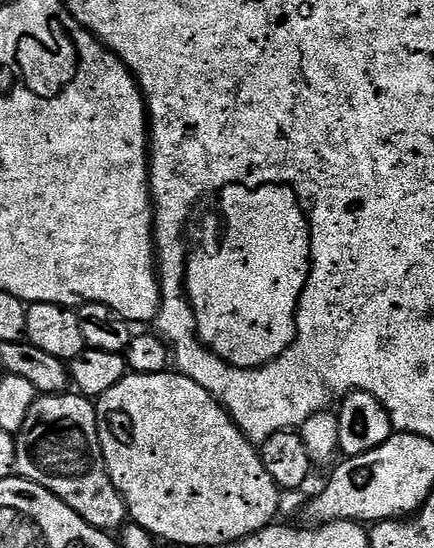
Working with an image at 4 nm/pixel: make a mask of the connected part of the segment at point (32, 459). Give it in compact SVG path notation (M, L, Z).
M77 392L44 394L35 398L32 408L28 408L28 420L24 420L24 428L16 435L16 470L29 482L40 484L48 492L55 494L61 502L68 504L68 508L72 508L72 512L76 512L98 530L118 532L127 525L126 502L112 484L102 455L95 403Z

